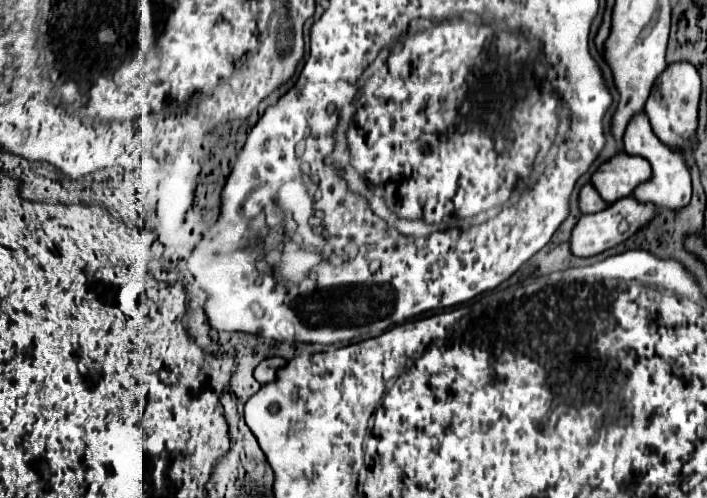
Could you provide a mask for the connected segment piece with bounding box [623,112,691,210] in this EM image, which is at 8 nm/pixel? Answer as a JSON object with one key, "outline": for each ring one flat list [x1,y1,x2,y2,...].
{"outline":[[637,112,637,116,633,116,633,120,629,120,629,128,625,128,623,144,625,144,627,154,635,154,635,156,645,158,651,164,651,172,653,172,653,176,645,184,639,184,633,190,635,200,641,200,641,204,657,204,657,208,669,208,669,210,685,208,685,204,689,204,691,176,689,176,689,168,687,168,687,158,683,152,669,148,669,144,661,142,655,136,645,112]]}

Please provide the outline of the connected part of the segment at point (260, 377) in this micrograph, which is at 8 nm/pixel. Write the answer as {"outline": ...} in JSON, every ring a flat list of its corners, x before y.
{"outline":[[267,358,255,368,255,380,259,384,269,384,277,378,277,370,287,364,285,358]]}

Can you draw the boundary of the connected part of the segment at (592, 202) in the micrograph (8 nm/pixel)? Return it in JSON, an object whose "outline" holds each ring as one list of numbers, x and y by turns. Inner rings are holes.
{"outline":[[585,184,579,192,579,210,581,214,593,214,593,212,601,212,607,206,607,202,601,200,601,196,597,194,597,190,591,184]]}

